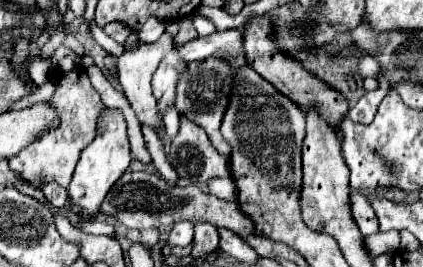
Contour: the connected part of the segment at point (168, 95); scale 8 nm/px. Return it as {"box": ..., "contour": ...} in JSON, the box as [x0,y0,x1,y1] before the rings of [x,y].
{"box":[151,49,187,117],"contour":[[[172,49],[161,61],[161,65],[157,67],[151,87],[153,87],[153,95],[157,99],[157,105],[159,105],[159,117],[165,117],[165,111],[173,105],[175,85],[177,85],[181,73],[185,73],[185,69],[187,69],[187,65],[179,63],[176,49]]]}

